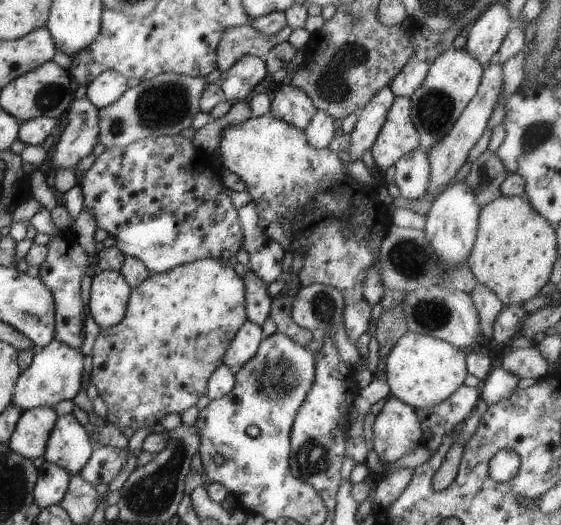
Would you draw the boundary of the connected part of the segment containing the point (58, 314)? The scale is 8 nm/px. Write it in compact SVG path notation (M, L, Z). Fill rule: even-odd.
M61 232L61 235L51 237L47 245L47 256L39 265L38 277L43 285L51 291L55 305L55 331L53 338L60 343L69 345L75 351L81 351L85 337L84 321L86 308L81 301L80 283L83 275L94 276L96 271L96 257L89 257L83 247L72 240L71 235Z

